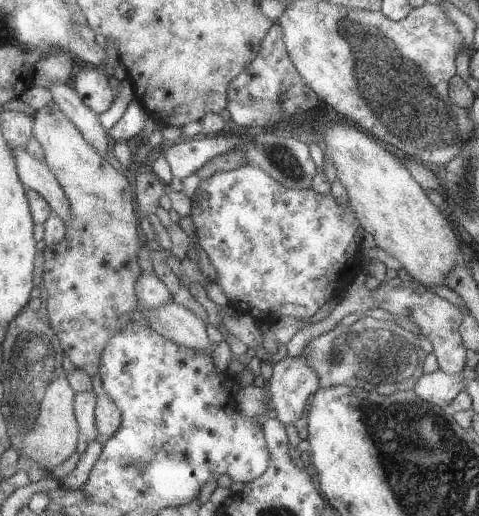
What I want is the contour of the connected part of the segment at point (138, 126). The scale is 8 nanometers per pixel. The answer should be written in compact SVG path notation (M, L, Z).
M134 97L124 115L108 130L108 134L114 143L131 140L143 132L149 118L148 109Z

